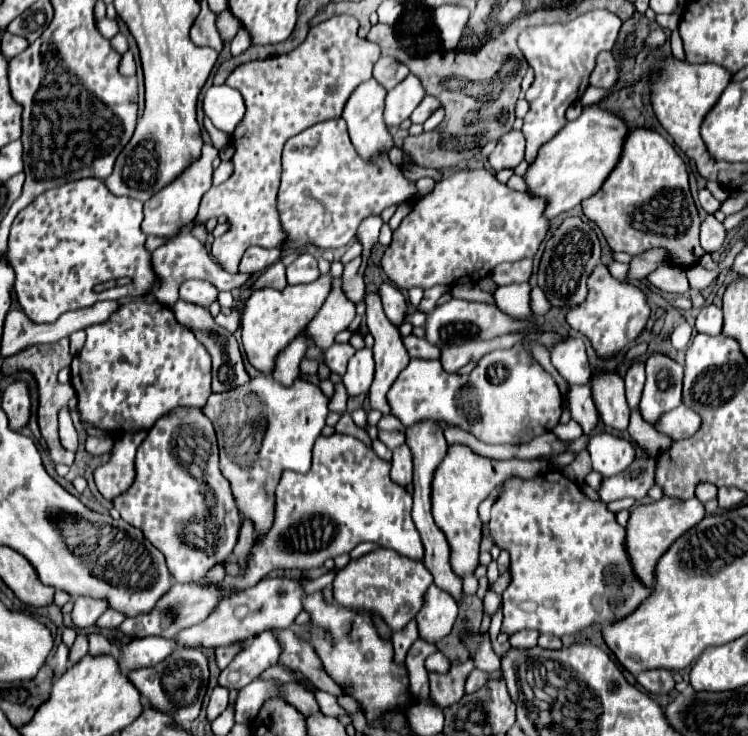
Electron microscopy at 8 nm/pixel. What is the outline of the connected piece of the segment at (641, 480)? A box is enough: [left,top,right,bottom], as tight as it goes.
[600,457,656,503]

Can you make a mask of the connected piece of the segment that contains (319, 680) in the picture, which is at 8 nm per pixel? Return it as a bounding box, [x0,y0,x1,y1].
[274,629,346,697]

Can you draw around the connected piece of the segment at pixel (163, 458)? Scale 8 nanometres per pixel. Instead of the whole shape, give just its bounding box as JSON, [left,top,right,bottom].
[112,409,242,583]

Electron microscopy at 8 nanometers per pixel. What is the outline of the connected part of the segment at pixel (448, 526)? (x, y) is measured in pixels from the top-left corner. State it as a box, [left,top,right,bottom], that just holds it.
[432,445,548,595]

